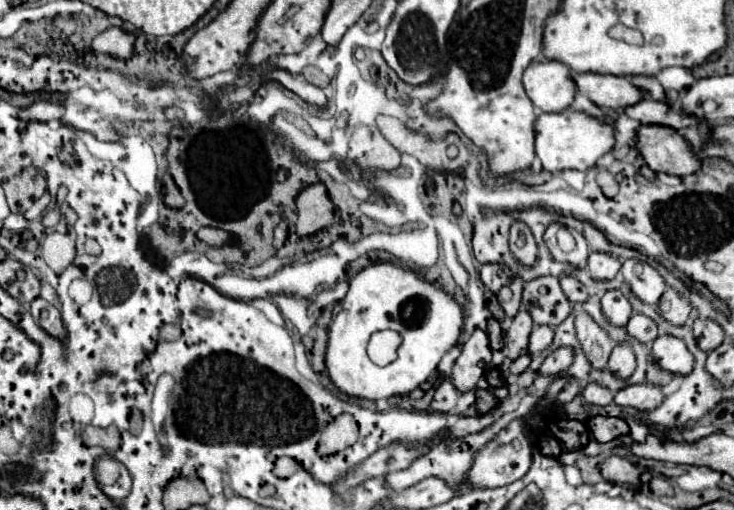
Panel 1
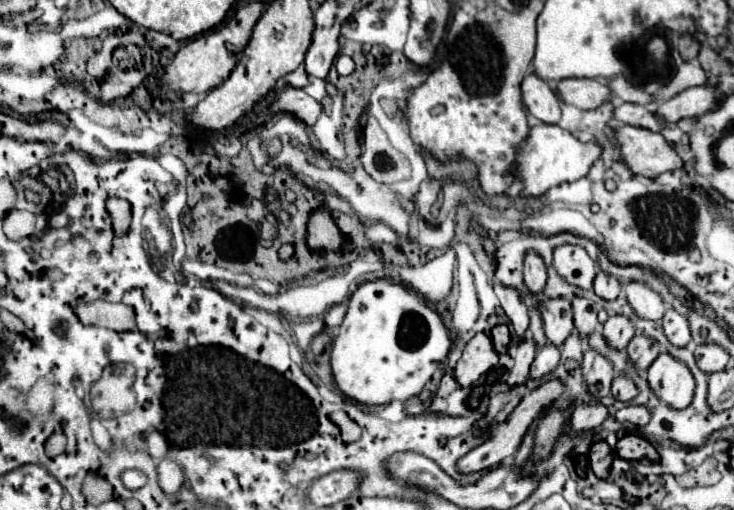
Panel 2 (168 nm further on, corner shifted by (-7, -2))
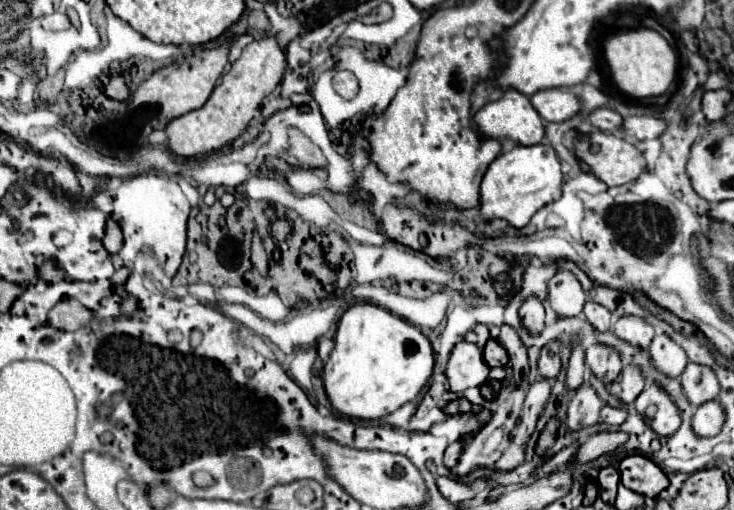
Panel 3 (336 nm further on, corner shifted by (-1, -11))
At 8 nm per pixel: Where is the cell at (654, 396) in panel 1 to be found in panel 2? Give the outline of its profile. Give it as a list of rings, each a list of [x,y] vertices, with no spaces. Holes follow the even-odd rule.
[[[626,405],[626,407],[622,407],[620,411],[616,411],[614,417],[616,417],[618,421],[630,421],[630,423],[634,423],[634,425],[644,427],[644,425],[648,423],[648,419],[650,419],[650,411],[648,411],[648,407],[644,407],[644,405]]]

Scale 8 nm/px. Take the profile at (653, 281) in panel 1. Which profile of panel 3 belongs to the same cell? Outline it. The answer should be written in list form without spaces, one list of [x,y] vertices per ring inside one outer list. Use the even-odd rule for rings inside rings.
[[[626,316],[626,318],[620,318],[616,324],[614,324],[614,334],[628,342],[630,346],[636,346],[640,350],[646,350],[654,338],[654,328],[642,320],[642,318],[636,318],[636,316]]]

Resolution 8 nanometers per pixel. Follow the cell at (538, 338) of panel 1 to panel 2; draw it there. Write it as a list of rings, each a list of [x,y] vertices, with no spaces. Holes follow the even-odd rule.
[[[546,343],[536,351],[536,359],[530,367],[530,377],[544,377],[558,365],[558,361],[560,361],[560,349],[552,347],[552,343]]]

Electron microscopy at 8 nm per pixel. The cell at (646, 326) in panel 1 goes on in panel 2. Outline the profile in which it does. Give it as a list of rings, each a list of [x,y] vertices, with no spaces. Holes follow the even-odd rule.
[[[636,333],[634,339],[632,339],[632,341],[628,343],[628,347],[626,347],[626,353],[628,353],[628,357],[632,359],[634,367],[642,373],[642,371],[646,371],[646,369],[652,365],[652,361],[660,355],[660,345],[658,345],[654,339],[648,339],[646,335]]]

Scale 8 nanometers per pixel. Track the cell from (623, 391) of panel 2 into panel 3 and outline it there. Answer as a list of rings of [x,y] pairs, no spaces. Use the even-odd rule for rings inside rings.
[[[604,406],[600,412],[600,422],[606,422],[610,426],[620,426],[626,420],[626,410],[620,408],[612,408],[612,406]]]

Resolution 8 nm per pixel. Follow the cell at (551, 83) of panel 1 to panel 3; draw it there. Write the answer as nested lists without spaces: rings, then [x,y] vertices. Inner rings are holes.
[[[506,90],[500,100],[488,102],[486,106],[482,106],[474,114],[474,122],[476,122],[476,128],[482,134],[482,138],[494,138],[494,140],[510,138],[520,146],[540,144],[542,138],[544,138],[544,124],[542,124],[540,114],[532,108],[528,96],[524,96],[524,94],[516,92],[516,90]]]

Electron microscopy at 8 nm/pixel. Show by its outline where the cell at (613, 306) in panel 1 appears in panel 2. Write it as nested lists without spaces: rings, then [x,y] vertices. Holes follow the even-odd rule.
[[[612,315],[604,323],[604,337],[616,349],[626,349],[628,341],[634,337],[632,321],[626,315]]]

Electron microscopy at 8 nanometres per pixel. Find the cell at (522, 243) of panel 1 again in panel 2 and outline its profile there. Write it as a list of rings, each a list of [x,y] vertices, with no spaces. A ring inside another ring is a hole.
[[[534,251],[526,253],[526,259],[524,259],[524,283],[532,293],[542,291],[544,285],[546,285],[544,261]]]

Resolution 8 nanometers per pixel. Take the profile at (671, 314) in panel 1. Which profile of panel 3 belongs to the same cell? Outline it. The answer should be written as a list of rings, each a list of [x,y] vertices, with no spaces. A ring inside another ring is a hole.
[[[666,334],[654,336],[648,352],[652,366],[670,378],[678,378],[688,364],[686,352],[676,342],[672,342]]]

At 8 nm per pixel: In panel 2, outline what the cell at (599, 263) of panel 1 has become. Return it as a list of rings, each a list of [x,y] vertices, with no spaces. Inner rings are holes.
[[[598,271],[596,279],[594,279],[594,291],[602,299],[616,299],[622,291],[622,283],[616,277],[612,277],[604,271]]]

